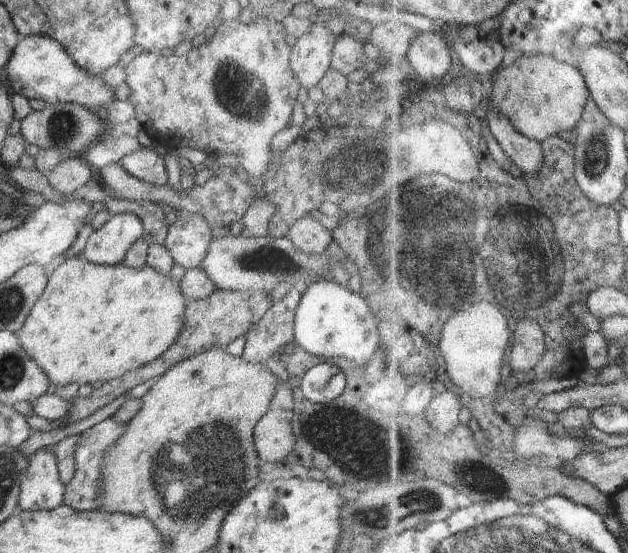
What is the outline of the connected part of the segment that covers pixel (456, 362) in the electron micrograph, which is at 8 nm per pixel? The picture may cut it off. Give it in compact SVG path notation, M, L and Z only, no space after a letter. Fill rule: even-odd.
M477 302L457 312L443 332L443 354L451 378L473 398L491 396L497 390L505 362L509 361L509 342L514 336L518 322L512 317L507 320L499 308L489 302Z

